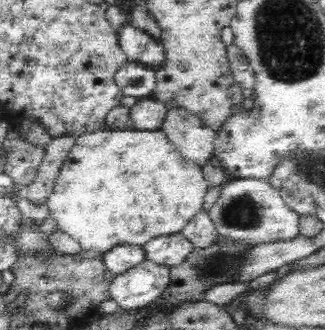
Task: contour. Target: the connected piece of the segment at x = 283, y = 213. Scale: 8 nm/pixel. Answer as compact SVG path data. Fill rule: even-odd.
M232 180L232 184L224 188L220 198L208 212L208 218L220 236L246 240L256 246L276 240L294 240L300 236L298 214L292 212L284 202L282 192L274 190L274 186L264 180Z

